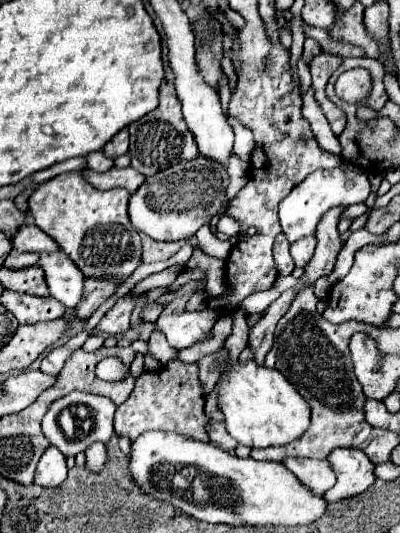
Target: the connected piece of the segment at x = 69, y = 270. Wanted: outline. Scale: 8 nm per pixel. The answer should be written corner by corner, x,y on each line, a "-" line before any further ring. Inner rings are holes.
61,252
41,254
39,266
45,272
49,294
63,302
67,308
75,308
77,302
81,302
85,282
81,270
77,270
77,266
73,266
73,262

